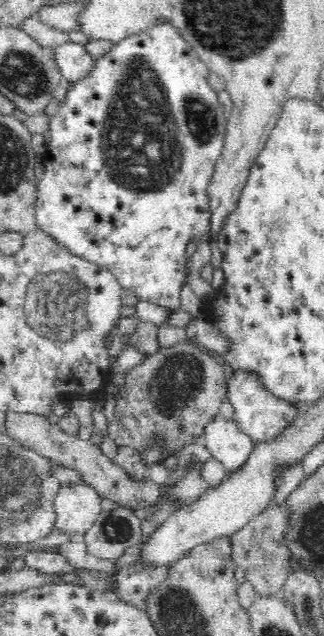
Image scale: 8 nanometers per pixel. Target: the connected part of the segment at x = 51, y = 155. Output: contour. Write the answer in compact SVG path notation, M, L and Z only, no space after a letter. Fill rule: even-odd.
M160 23L158 26L150 27L149 30L142 31L141 33L142 34L140 36L132 36L132 38L126 38L125 40L122 40L122 42L116 43L110 49L110 52L108 54L101 56L97 60L96 67L94 67L93 70L89 72L89 75L86 76L85 79L79 80L77 83L70 84L63 103L59 105L57 113L50 119L49 130L51 134L51 139L46 144L47 151L41 158L44 166L44 171L42 174L42 179L37 180L37 196L35 197L34 212L36 215L38 228L42 229L43 232L46 232L46 235L50 236L56 244L60 244L64 249L66 249L74 256L85 259L86 261L89 261L94 265L105 267L116 278L116 280L118 280L120 286L126 289L130 289L132 290L132 292L135 292L138 300L144 300L156 305L179 310L180 286L182 286L183 282L185 281L186 248L188 247L188 244L194 239L196 239L197 242L205 242L209 240L207 235L207 225L210 224L210 211L207 210L206 188L208 188L208 184L210 184L214 168L218 163L217 160L221 155L224 134L226 134L227 114L226 110L219 103L218 97L216 96L216 91L214 91L214 89L210 87L210 83L208 83L208 72L210 70L206 68L206 65L204 65L202 61L200 61L198 55L196 55L196 53L194 53L194 51L190 48L190 45L188 45L178 35L178 31L174 31L174 27L170 27L168 23L164 23L163 25L162 23Z

